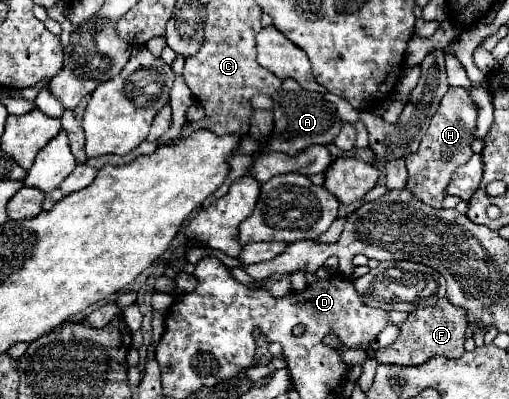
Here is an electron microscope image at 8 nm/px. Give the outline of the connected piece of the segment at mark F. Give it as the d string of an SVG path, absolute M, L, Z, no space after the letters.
M441 298L435 306L417 308L415 312L411 312L407 322L401 324L401 332L397 340L391 346L379 348L375 352L375 358L381 364L395 364L395 366L419 366L433 356L459 358L465 352L463 342L465 342L466 332L465 312L461 312L461 308L453 310L453 304L447 298Z

